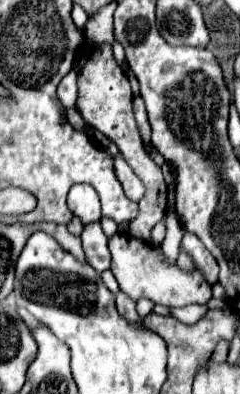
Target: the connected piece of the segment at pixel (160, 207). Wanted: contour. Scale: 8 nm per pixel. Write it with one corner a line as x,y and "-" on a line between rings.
104,45
104,47
96,49
90,55
90,59
86,61
86,65
82,67
82,71
78,75
77,86
76,109
80,111
80,115
86,121
86,125
94,127
96,131
100,131
102,135
106,135
110,141
114,141
118,145
124,161
132,167
132,171
142,179
142,183
146,187
144,197
138,201
140,213
138,213
136,221
130,223
128,233
134,239
150,245
154,251
160,251
160,243
154,243
150,233
152,233
152,227
166,217
166,209
168,209
166,195
168,195
168,191
166,191
166,183
164,183
160,167
150,159
150,155
148,155
148,151
146,151
146,147
142,143
142,137
138,133
132,109
134,97
132,91
130,91
130,83
128,83
128,77
124,75
124,71
114,61
112,47

